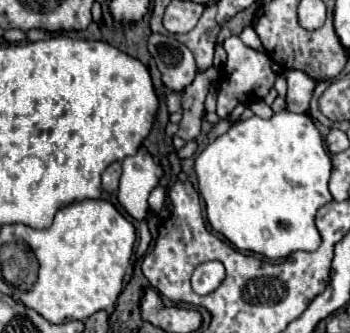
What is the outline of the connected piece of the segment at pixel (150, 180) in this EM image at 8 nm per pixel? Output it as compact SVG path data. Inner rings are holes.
M141 145L135 155L123 159L123 173L119 183L117 199L121 207L137 221L147 217L147 197L151 189L159 183L163 169L153 161L151 153Z

